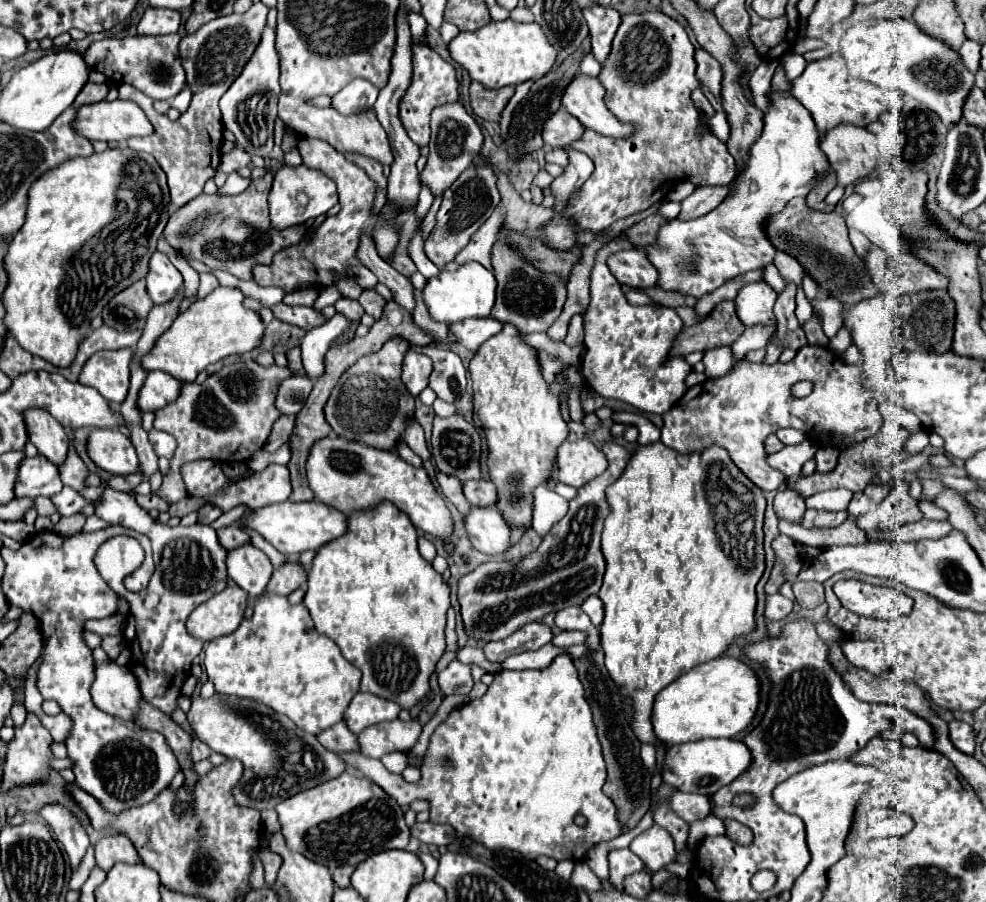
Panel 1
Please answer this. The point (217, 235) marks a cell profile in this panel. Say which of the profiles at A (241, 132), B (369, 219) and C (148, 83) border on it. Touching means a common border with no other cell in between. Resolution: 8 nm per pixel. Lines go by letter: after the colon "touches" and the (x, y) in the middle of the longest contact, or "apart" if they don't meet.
A: apart
B: touches (277, 252)
C: apart

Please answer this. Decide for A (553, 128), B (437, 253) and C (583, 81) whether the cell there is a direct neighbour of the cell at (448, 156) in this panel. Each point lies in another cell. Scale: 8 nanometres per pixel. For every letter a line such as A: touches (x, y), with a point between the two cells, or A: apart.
A: apart
B: touches (458, 176)
C: apart

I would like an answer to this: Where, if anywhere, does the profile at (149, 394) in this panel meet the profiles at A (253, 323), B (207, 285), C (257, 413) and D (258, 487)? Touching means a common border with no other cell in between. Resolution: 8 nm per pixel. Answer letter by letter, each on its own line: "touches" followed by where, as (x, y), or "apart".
A: touches (168, 373)
B: apart
C: touches (173, 401)
D: apart

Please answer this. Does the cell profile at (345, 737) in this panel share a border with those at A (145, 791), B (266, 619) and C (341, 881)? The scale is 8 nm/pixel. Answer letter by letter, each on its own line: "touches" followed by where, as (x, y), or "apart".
A: apart
B: touches (329, 727)
C: apart

